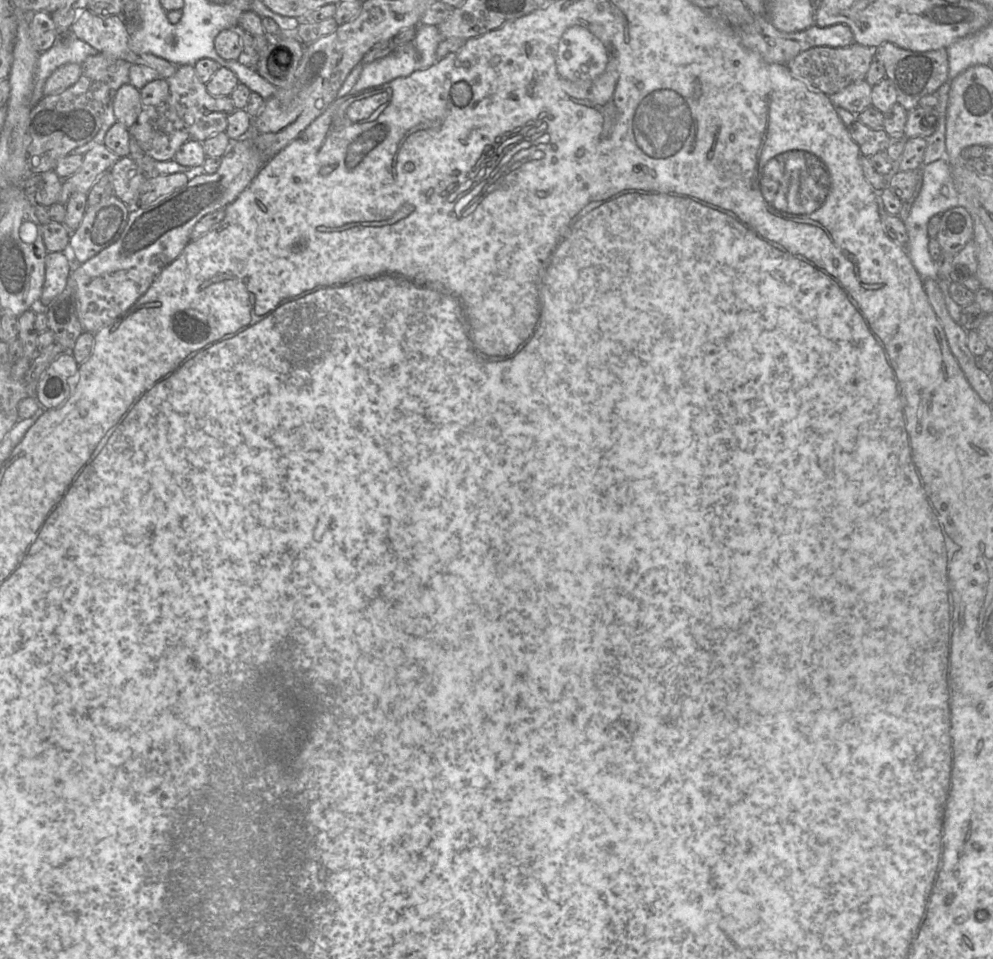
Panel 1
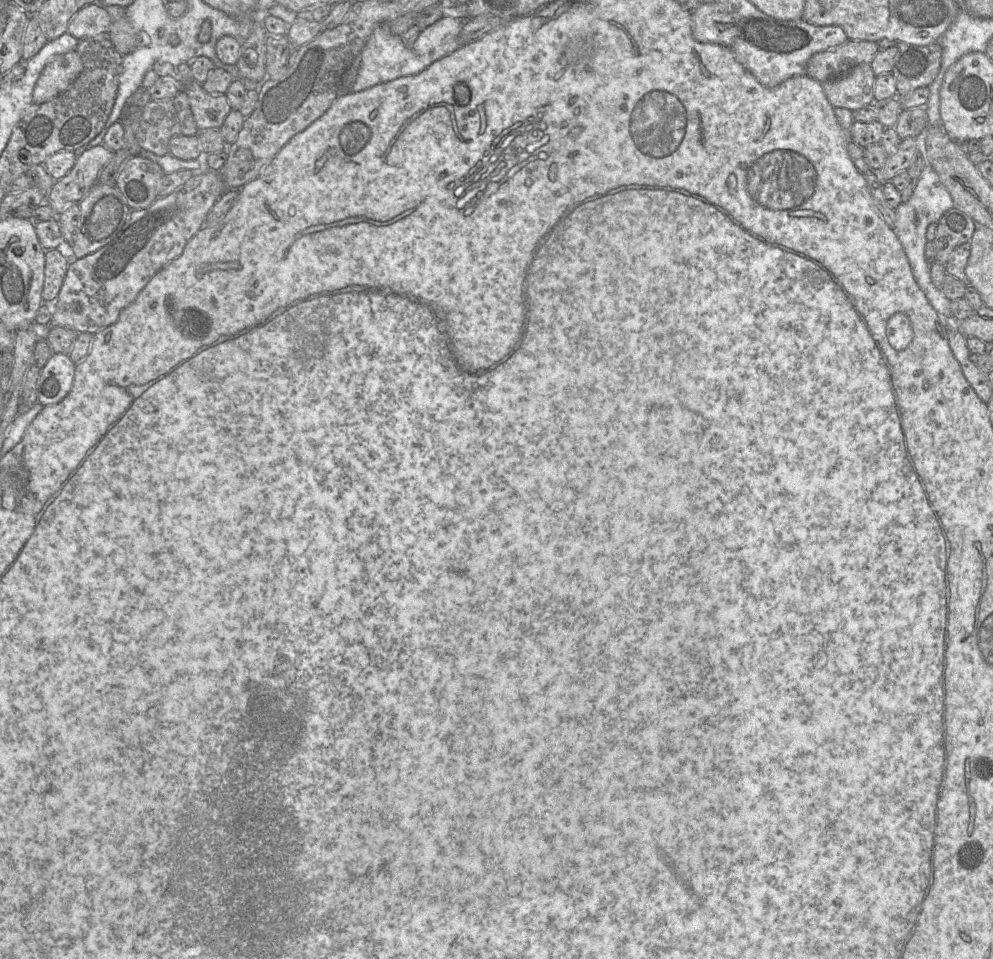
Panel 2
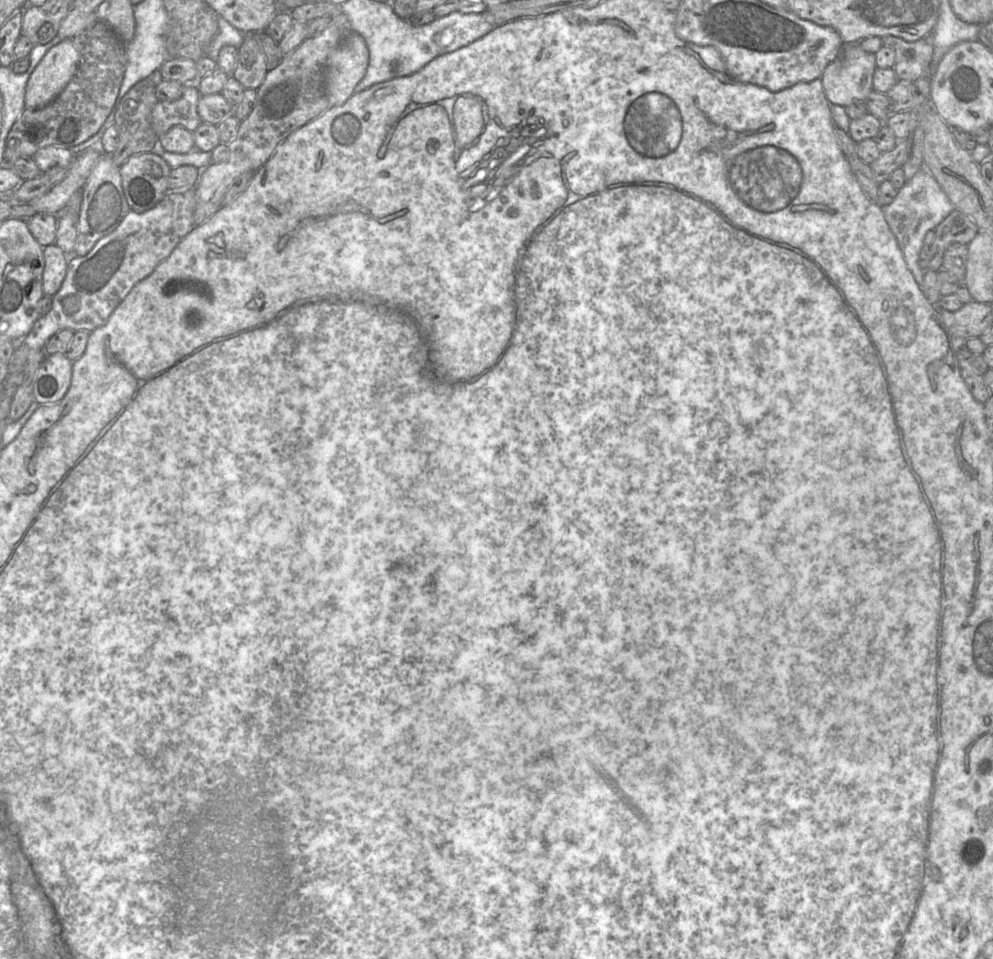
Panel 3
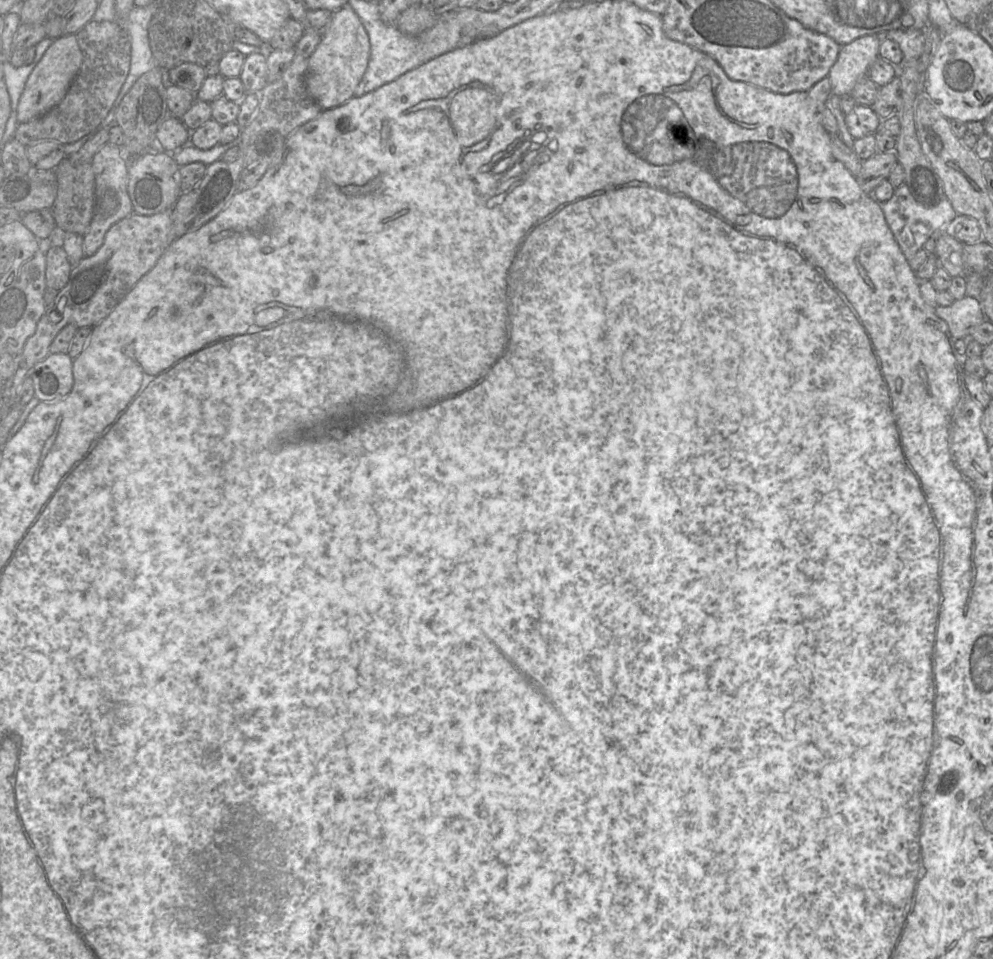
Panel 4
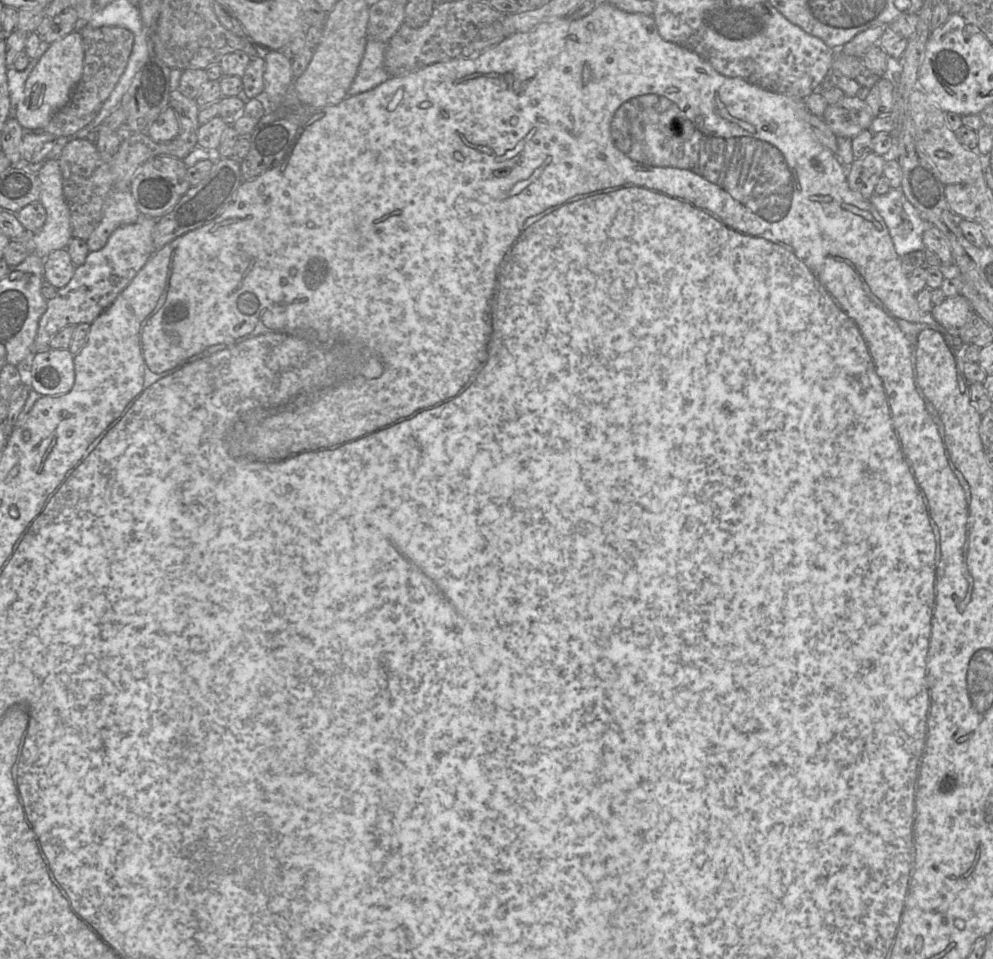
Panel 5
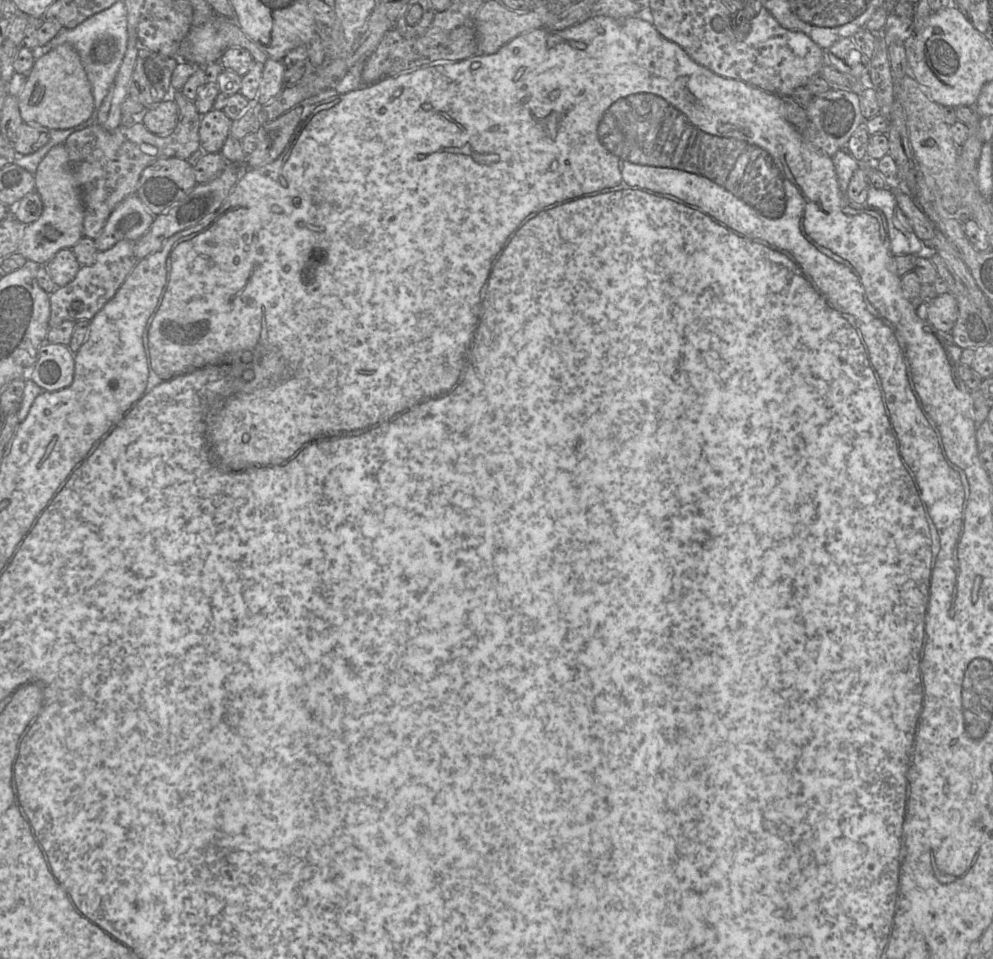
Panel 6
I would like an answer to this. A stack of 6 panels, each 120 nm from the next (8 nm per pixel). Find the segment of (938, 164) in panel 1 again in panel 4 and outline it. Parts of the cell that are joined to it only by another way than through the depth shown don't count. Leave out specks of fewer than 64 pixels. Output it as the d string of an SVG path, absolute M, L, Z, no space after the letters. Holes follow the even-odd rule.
M904 184L894 190L893 196L884 203L878 203L886 223L888 224L896 242L909 262L925 242L935 233L942 232L958 213L954 210L948 199L943 199L933 207L925 207L917 202L908 187Z

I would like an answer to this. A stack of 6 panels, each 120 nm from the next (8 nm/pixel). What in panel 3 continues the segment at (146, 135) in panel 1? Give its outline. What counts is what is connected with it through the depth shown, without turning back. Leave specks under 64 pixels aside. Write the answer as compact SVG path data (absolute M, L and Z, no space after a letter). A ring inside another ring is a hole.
M196 84L184 85L181 97L174 101L158 101L151 115L151 125L158 137L179 125L194 132L202 123L198 113L201 94Z

